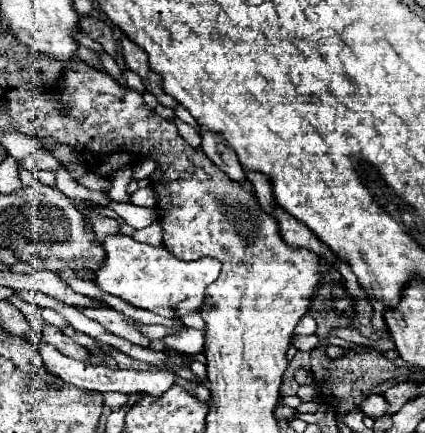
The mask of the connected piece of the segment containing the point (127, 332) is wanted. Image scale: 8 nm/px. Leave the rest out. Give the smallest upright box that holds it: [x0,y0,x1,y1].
[83,309,149,347]

